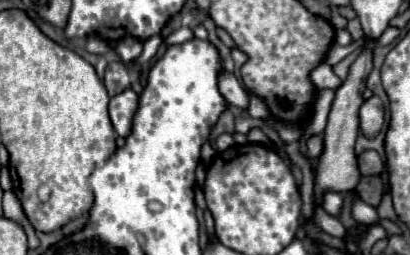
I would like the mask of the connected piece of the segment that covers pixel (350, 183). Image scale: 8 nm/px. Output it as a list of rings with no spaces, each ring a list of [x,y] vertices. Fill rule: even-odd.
[[[371,44],[359,54],[359,58],[353,62],[351,70],[349,70],[349,78],[341,84],[341,88],[335,90],[335,100],[329,112],[329,122],[327,128],[323,132],[323,140],[325,140],[325,148],[323,154],[317,160],[317,174],[315,174],[315,202],[317,202],[317,214],[315,214],[315,226],[313,226],[313,234],[317,234],[317,230],[325,230],[331,236],[345,236],[347,230],[345,226],[339,222],[339,218],[329,216],[323,206],[321,206],[321,192],[323,190],[335,190],[335,192],[347,192],[353,190],[361,178],[359,170],[357,170],[357,158],[355,158],[355,140],[359,134],[359,106],[363,104],[363,90],[365,90],[365,78],[369,76],[373,64],[371,64]]]

